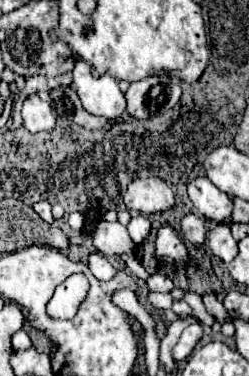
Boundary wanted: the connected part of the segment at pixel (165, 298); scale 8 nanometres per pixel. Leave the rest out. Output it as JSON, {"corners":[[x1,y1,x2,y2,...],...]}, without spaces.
{"corners":[[149,293,145,297,145,303,153,309,153,311,167,311,173,303,171,295,169,293]]}

